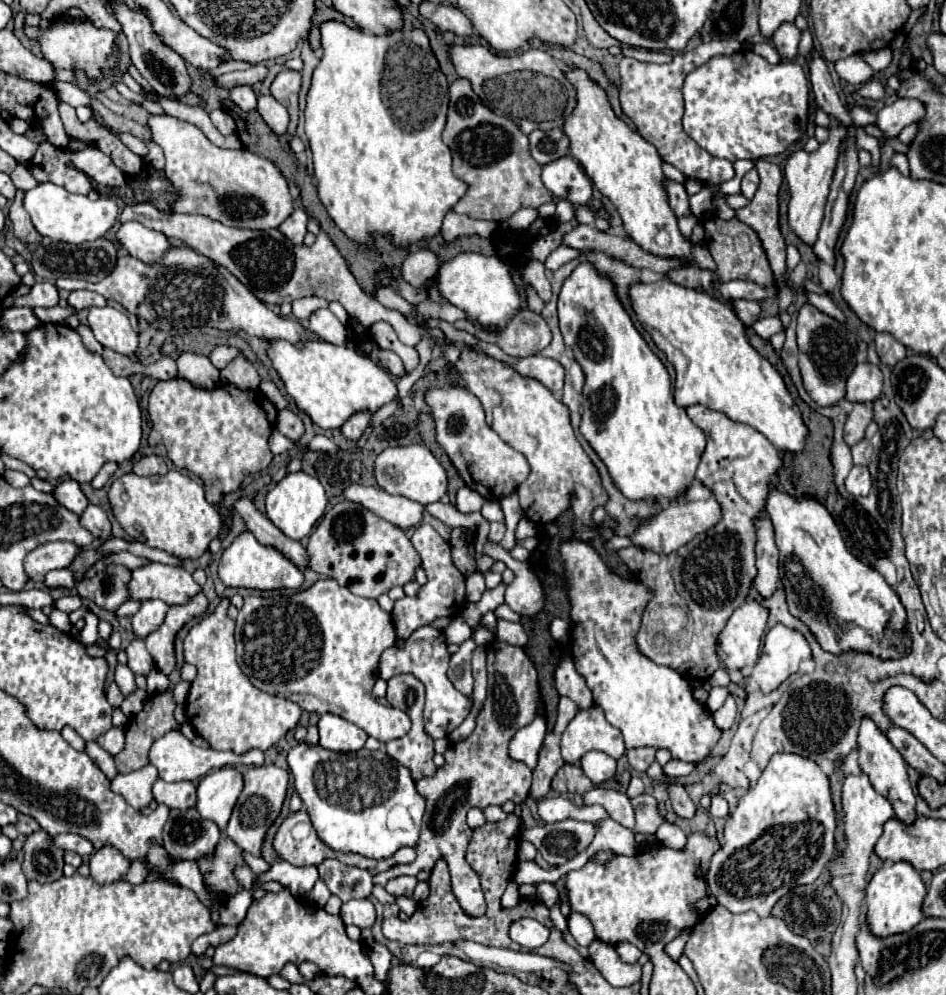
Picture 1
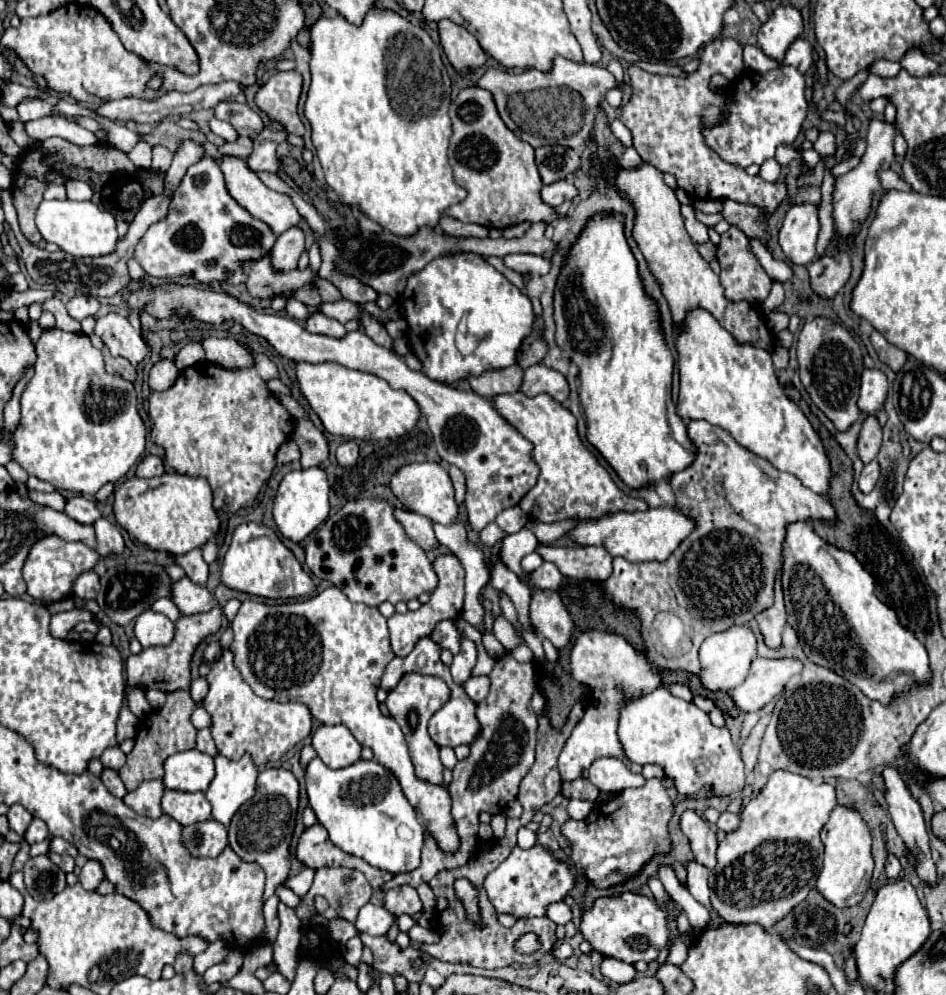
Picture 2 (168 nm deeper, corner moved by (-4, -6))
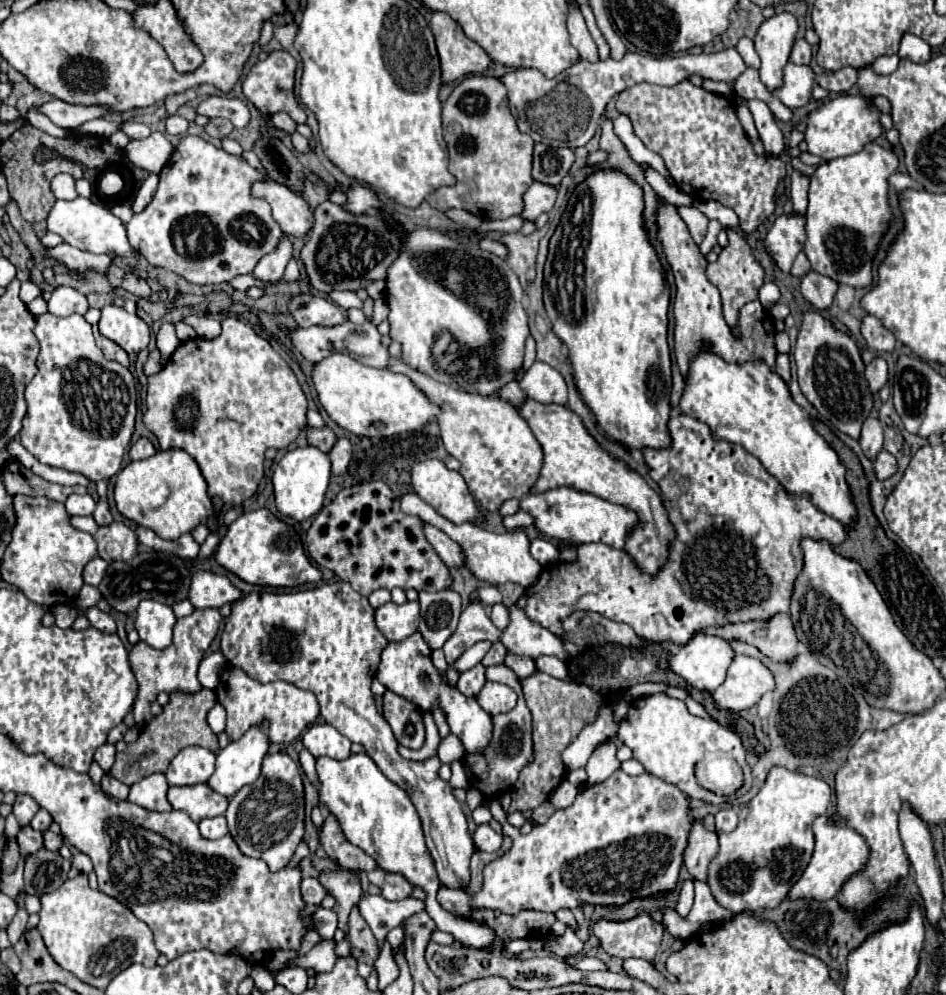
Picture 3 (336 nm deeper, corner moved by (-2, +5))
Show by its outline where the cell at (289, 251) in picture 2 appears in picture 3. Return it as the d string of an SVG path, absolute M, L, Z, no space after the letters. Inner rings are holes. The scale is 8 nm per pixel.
M284 234L282 236L282 242L278 242L274 254L266 254L266 258L262 258L258 262L258 266L254 268L254 276L264 280L264 282L274 282L274 280L280 280L282 274L284 274L284 268L286 264L290 262L292 258L292 242L290 238Z

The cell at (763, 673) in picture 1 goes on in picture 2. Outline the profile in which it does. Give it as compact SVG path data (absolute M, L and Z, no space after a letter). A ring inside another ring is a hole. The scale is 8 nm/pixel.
M754 659L748 677L732 689L730 697L744 713L760 711L778 693L782 693L788 679L798 673L800 661L796 659Z

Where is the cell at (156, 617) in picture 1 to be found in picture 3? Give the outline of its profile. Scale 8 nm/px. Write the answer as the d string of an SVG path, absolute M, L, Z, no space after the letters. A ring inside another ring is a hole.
M142 600L136 612L138 616L134 624L140 640L158 650L172 644L172 628L176 624L176 616L170 606L154 600Z

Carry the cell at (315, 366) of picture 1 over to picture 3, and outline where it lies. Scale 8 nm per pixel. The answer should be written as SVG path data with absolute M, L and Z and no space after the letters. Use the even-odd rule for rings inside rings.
M334 352L322 362L316 362L312 366L312 382L328 416L340 428L358 436L386 438L412 432L440 414L440 408L432 404L408 376L364 366L346 352Z

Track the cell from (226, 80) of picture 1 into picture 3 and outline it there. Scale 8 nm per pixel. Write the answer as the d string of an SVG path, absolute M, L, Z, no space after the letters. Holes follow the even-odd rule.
M58 98L46 102L40 106L40 110L60 128L66 130L74 130L80 124L94 120L94 118L102 118L108 114L108 106L102 104L94 104L94 106L74 106L70 102L62 102Z

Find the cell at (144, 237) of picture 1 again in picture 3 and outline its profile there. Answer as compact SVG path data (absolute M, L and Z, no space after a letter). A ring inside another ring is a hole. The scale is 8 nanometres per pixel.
M198 136L182 138L182 142L174 148L172 158L160 172L160 184L152 202L144 208L144 212L134 214L126 224L130 246L152 266L172 270L194 284L220 284L230 282L234 276L250 274L258 260L276 248L282 236L280 226L270 214L268 202L250 196L254 180L264 178L258 170L228 154L224 148L218 148Z

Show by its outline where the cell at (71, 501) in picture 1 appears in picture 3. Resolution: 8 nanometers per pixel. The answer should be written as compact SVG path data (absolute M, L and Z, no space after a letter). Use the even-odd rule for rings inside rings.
M72 494L64 504L70 516L90 516L96 508L96 502L90 494Z

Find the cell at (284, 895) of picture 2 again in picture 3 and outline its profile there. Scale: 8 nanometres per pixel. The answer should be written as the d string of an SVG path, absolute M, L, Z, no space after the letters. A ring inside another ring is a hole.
M318 908L314 914L312 914L312 924L316 928L316 932L322 936L322 938L334 938L334 932L338 928L338 916L334 910L326 910L326 908Z

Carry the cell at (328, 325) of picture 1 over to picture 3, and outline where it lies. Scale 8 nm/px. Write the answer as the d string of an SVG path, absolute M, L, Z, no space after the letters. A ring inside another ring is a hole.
M300 294L292 298L292 302L288 304L288 312L294 316L300 328L314 326L314 324L336 326L346 320L340 306L336 306L334 302L326 298L314 296L314 294Z

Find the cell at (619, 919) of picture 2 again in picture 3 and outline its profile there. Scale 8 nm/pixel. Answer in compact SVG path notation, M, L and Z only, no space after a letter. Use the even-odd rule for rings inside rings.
M642 912L630 920L598 920L592 924L592 932L610 956L654 958L660 948L664 926L648 912Z

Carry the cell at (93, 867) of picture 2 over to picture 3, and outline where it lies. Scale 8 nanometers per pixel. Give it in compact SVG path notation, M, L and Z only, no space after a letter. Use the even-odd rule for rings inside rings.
M76 854L74 858L72 858L72 866L76 866L80 872L84 872L84 874L90 874L92 872L92 860L86 856L86 854Z

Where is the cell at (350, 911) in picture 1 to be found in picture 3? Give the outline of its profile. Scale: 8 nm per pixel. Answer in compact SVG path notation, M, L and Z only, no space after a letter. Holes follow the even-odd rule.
M366 894L366 896L362 896L358 910L360 910L362 918L368 922L370 930L374 932L378 942L382 944L382 940L394 926L402 924L412 914L424 910L424 902L416 900L416 898L404 898L398 902L390 902L384 896Z

